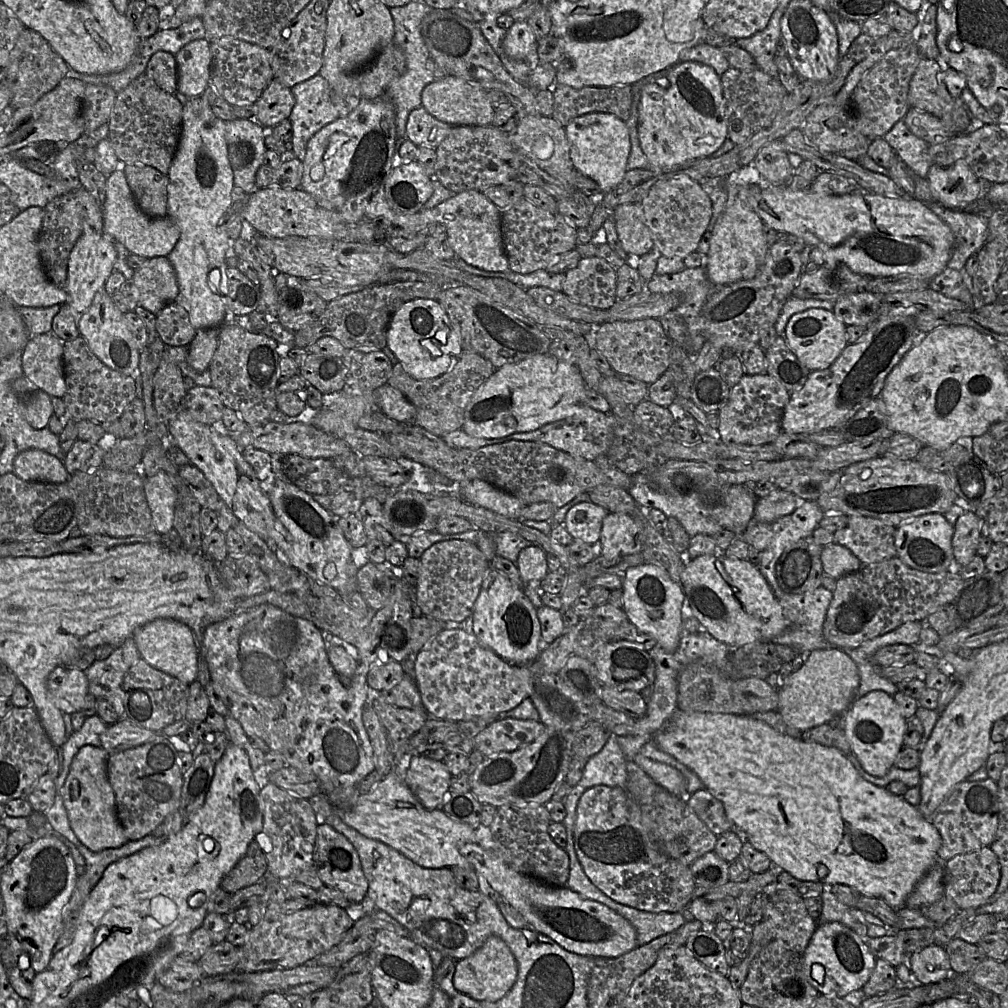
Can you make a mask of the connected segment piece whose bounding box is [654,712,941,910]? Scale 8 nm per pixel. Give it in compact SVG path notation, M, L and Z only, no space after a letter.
M676 712L669 723L656 734L654 740L662 751L670 754L697 774L704 788L723 803L734 828L742 832L754 848L765 853L772 861L772 865L789 872L799 880L830 885L844 884L855 889L860 895L881 898L891 908L898 910L905 906L908 896L918 881L937 859L941 836L931 820L925 818L918 808L908 803L903 796L892 794L885 787L879 787L866 781L847 759L847 756L835 747L793 738L750 715L706 712Z

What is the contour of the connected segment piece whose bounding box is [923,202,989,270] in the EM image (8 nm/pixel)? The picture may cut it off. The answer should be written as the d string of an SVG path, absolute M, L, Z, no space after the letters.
M923 202L942 219L954 234L955 243L947 263L950 269L964 270L967 259L989 239L988 217L951 209L938 202Z

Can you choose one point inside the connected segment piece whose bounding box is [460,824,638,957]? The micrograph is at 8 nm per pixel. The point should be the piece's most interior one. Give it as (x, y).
(580, 925)

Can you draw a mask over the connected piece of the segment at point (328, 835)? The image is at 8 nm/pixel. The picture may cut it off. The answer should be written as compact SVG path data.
M332 826L317 828L314 868L323 884L341 891L352 904L360 904L368 892L368 881L363 873L359 855L352 843Z

